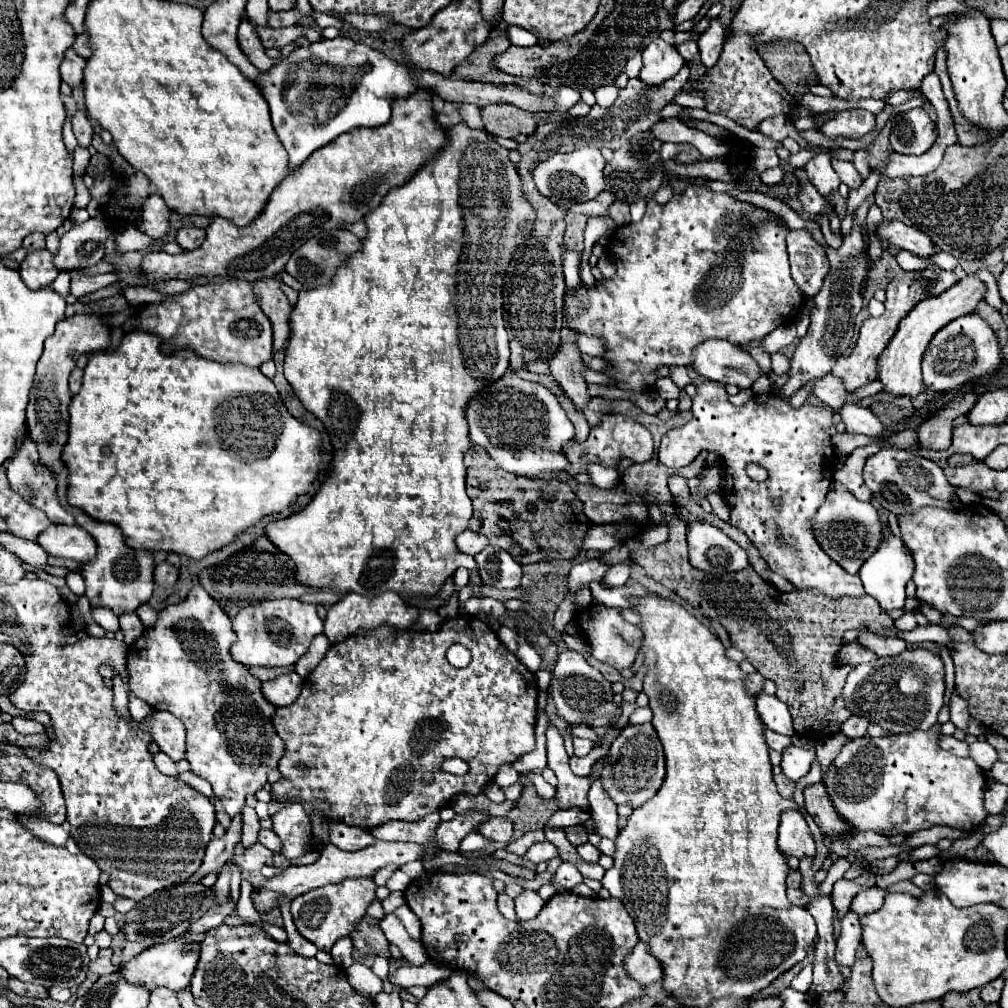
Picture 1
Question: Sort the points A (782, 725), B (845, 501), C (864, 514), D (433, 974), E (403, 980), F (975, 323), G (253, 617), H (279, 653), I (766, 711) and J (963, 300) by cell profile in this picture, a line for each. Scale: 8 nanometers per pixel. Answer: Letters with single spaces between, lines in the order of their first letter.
A I
B C
D E
F
G H
J

